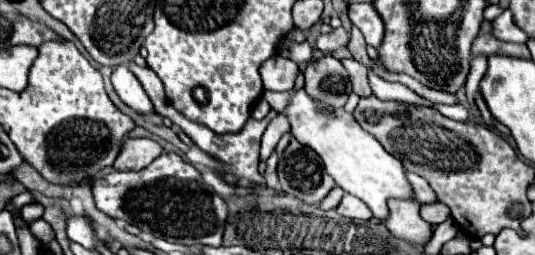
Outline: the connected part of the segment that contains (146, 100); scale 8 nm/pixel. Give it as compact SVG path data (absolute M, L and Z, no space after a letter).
M120 65L120 67L114 69L114 73L112 73L112 85L114 85L118 97L120 97L130 109L134 109L138 115L148 117L148 115L156 113L150 97L146 95L146 91L142 89L140 81L130 73L128 67L122 67L122 65Z

